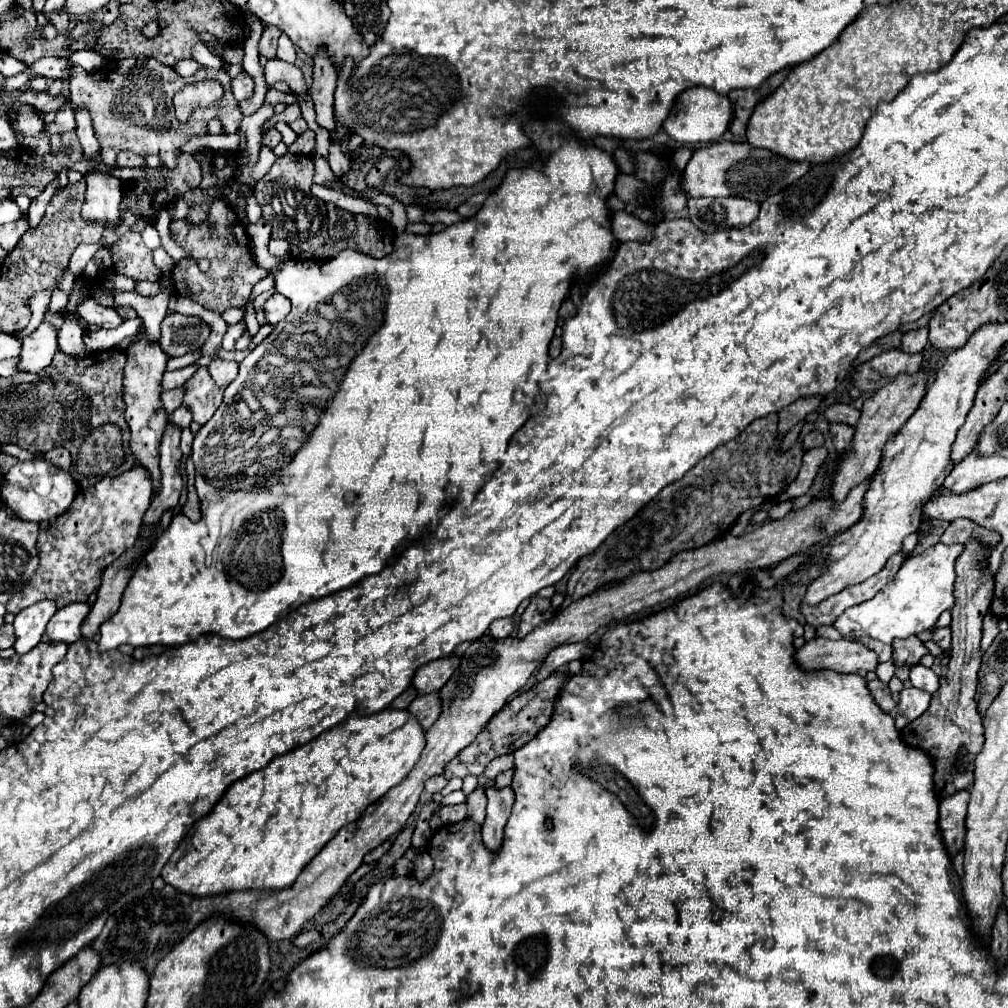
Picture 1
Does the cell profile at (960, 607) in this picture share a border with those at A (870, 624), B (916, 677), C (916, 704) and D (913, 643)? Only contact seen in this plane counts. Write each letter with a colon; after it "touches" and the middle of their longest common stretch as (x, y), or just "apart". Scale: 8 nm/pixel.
A: touches (955, 577)
B: touches (938, 687)
C: touches (924, 711)
D: apart

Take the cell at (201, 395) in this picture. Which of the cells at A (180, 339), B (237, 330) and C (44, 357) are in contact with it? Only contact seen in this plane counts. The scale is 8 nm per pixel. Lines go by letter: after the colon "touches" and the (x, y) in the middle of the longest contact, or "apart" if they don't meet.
A: apart
B: apart
C: apart

